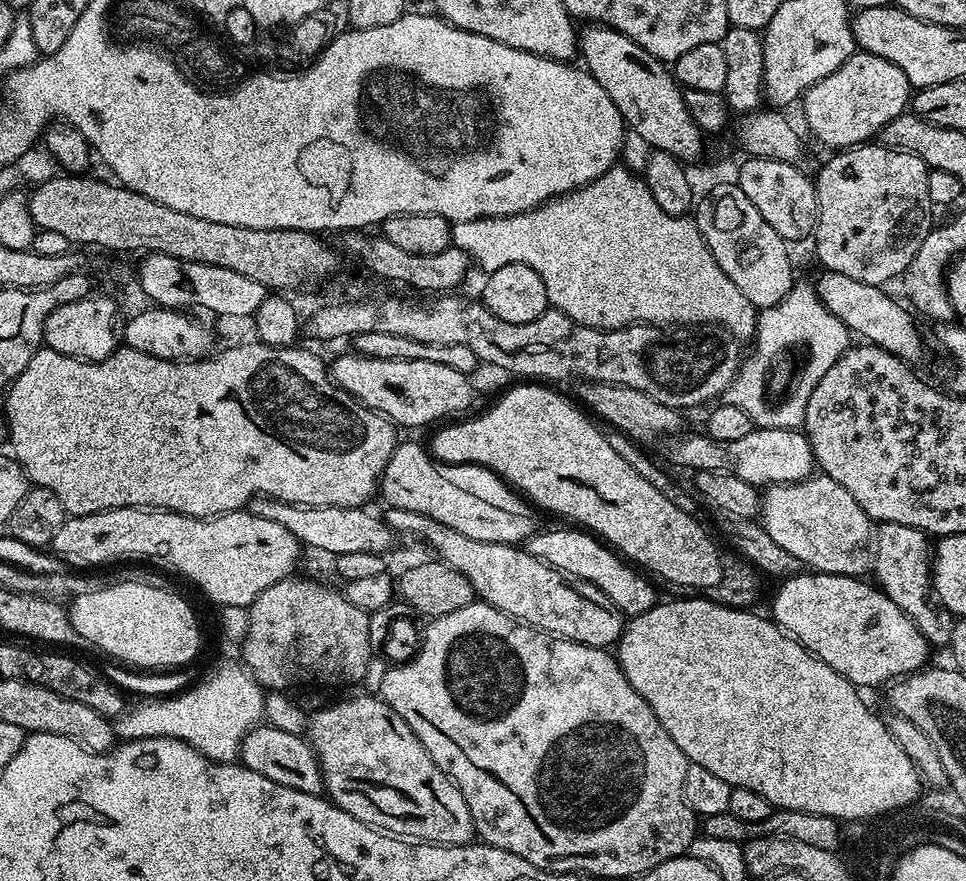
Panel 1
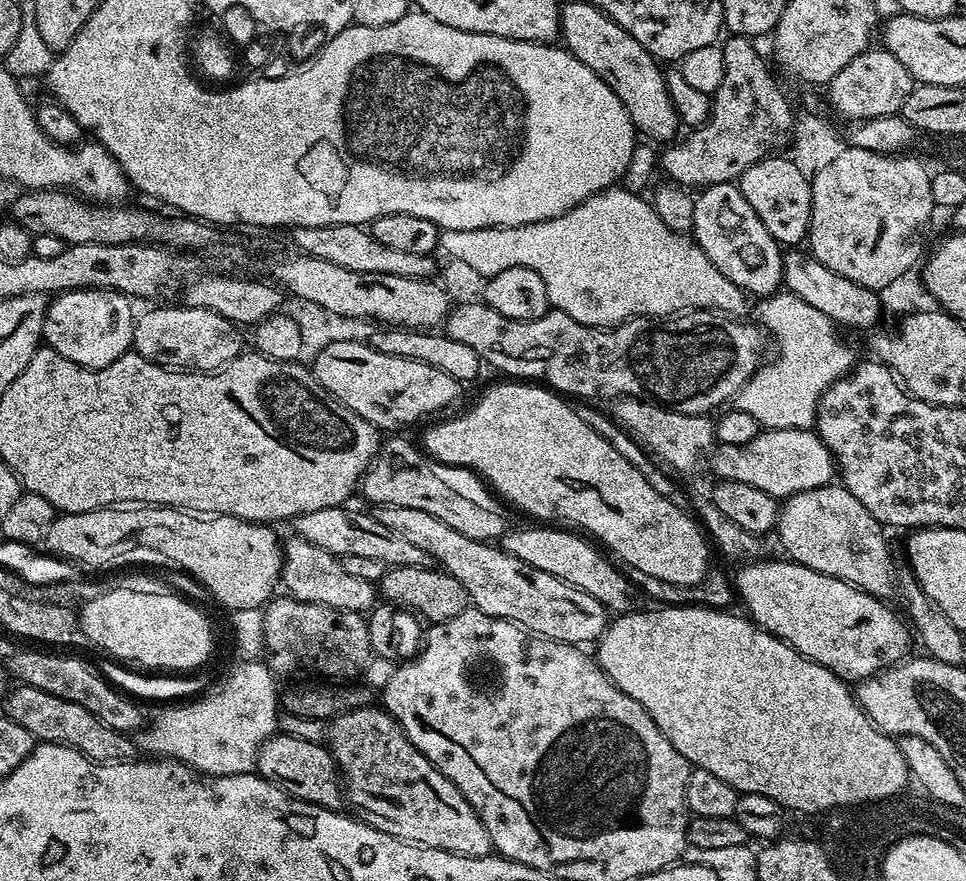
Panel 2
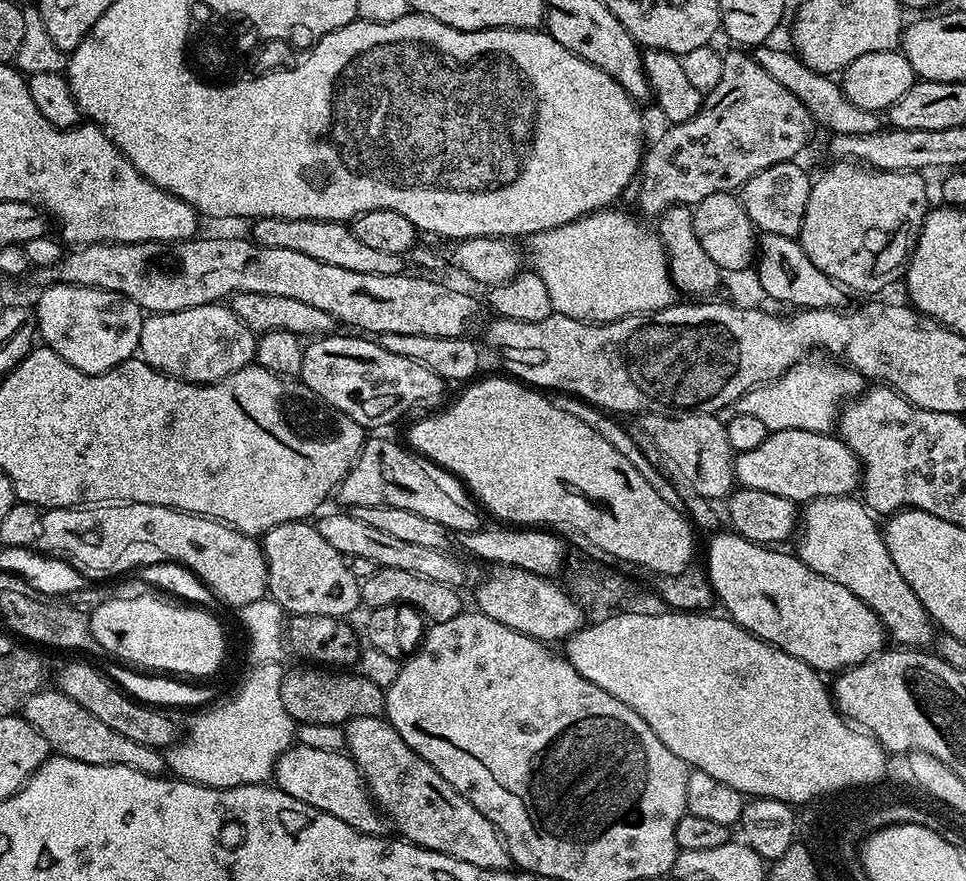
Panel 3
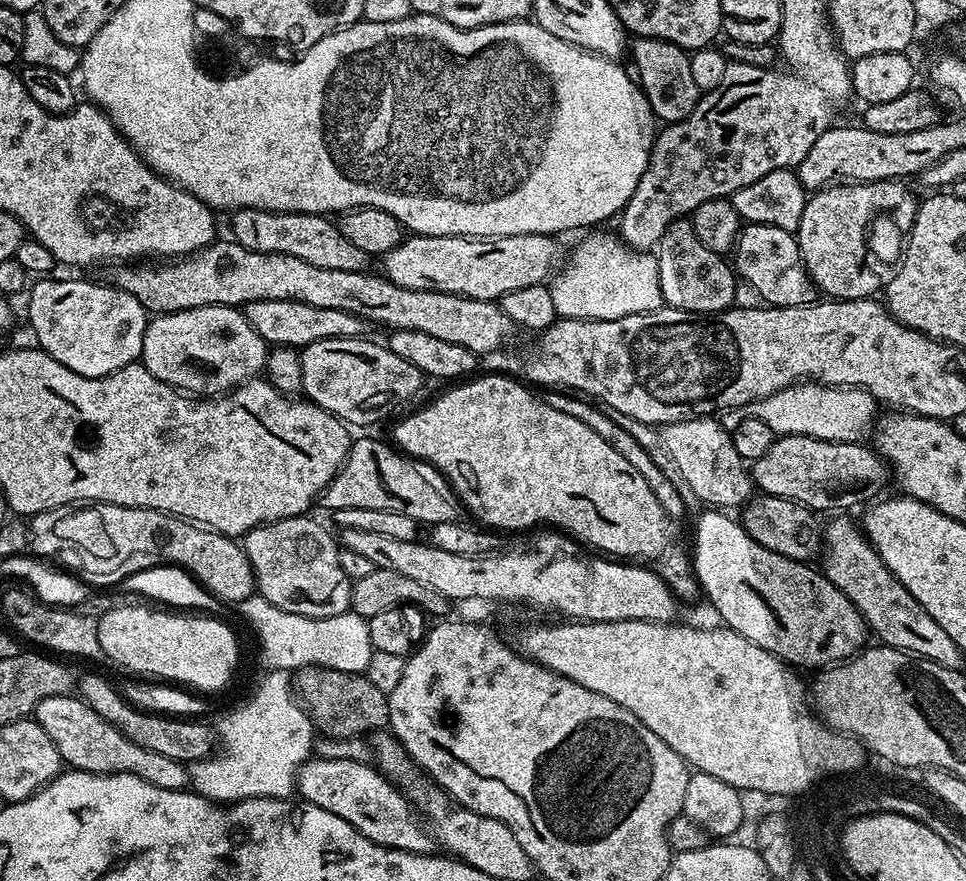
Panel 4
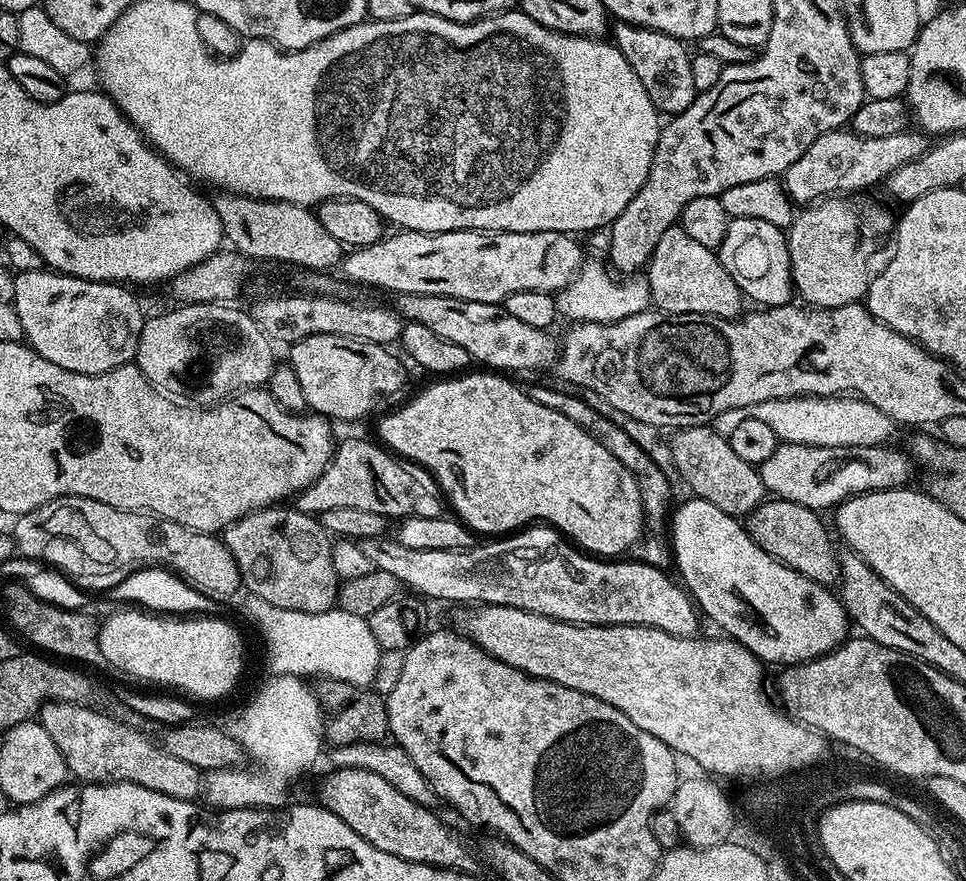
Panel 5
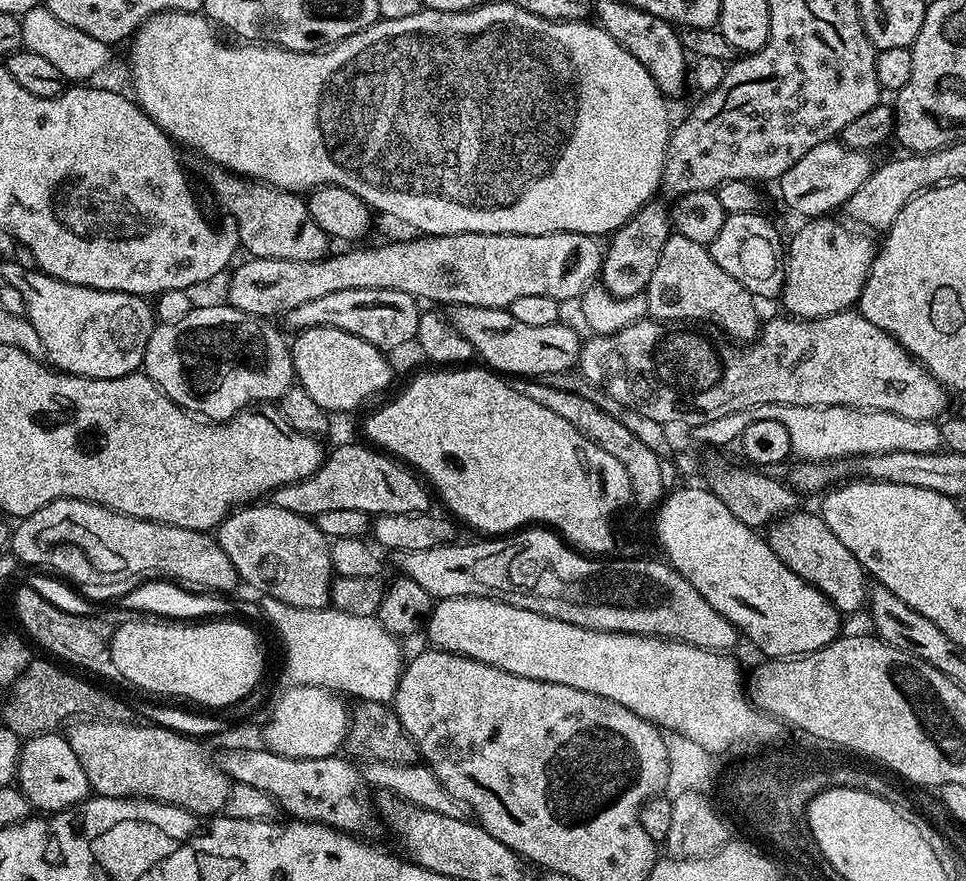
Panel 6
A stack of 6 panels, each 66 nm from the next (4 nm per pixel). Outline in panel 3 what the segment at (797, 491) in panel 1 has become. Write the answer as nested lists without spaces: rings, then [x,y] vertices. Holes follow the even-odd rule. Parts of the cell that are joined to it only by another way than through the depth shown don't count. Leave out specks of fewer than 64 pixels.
[[[852,496],[807,501],[802,508],[802,527],[798,532],[800,561],[810,566],[810,570],[830,578],[830,582],[846,586],[854,598],[862,598],[862,602],[878,614],[887,635],[900,643],[897,645],[908,650],[927,649],[934,640],[934,621],[906,578],[898,574],[898,566],[894,566],[890,550],[886,550],[881,525],[876,525],[875,519],[877,517],[868,505]]]

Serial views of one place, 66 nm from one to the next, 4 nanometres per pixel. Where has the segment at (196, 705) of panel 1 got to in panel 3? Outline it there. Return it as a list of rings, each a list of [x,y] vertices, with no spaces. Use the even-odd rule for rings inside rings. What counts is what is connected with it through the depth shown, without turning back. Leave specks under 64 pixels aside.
[[[268,663],[257,664],[251,671],[253,672],[245,678],[244,685],[225,704],[216,702],[197,711],[197,716],[188,724],[188,733],[185,736],[183,733],[182,738],[167,749],[166,764],[173,777],[207,788],[233,788],[265,783],[275,773],[276,759],[292,747],[298,727],[290,714],[286,714],[286,706],[282,706],[280,687],[285,669],[279,663]]]

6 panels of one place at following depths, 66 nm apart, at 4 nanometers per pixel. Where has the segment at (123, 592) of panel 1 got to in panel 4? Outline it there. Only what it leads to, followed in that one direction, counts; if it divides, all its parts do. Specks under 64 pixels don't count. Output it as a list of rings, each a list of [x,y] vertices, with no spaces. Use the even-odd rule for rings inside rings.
[[[143,603],[110,609],[96,620],[96,629],[104,656],[118,667],[129,668],[132,671],[129,673],[144,678],[159,678],[209,694],[231,682],[236,659],[240,656],[236,636],[224,622],[208,614],[181,614]]]

